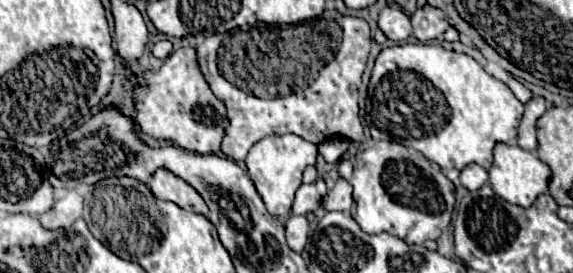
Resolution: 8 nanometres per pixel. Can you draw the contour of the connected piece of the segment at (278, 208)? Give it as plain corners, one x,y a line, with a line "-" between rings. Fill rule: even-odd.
293,133
269,135
251,147
251,151
247,153
247,159
245,159
247,175
253,181
257,193
261,195
269,213
273,213
279,219
289,217
295,191
301,185
301,173
307,165
315,165
315,157
317,157
317,145
297,137

